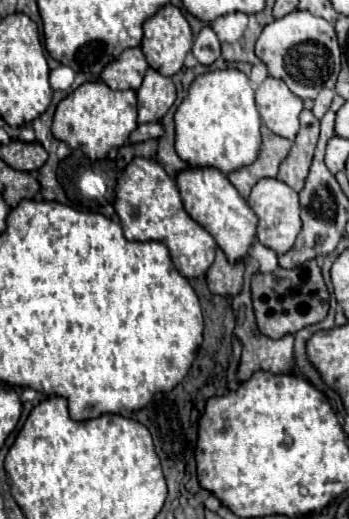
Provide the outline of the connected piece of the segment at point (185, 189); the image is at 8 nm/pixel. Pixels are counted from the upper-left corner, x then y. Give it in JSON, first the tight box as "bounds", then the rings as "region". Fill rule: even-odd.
{"bounds":[177,168,259,264],"region":[[[189,168],[177,174],[177,186],[187,214],[207,232],[211,232],[217,246],[225,252],[227,260],[231,264],[245,260],[257,240],[259,220],[249,204],[239,196],[239,192],[235,192],[235,186],[227,180],[227,176],[215,168]]]}

